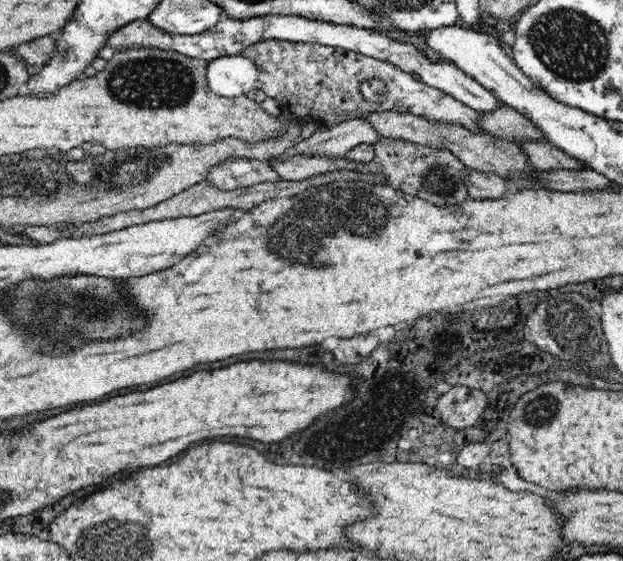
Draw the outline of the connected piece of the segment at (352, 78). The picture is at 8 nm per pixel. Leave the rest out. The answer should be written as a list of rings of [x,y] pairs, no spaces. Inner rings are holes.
[[[270,38],[242,48],[239,54],[252,60],[258,67],[256,87],[265,92],[266,96],[278,100],[287,114],[293,114],[302,120],[310,117],[332,125],[348,119],[358,119],[370,113],[398,111],[428,120],[460,125],[474,133],[488,133],[479,124],[480,112],[453,96],[428,86],[424,81],[416,80],[411,73],[404,72],[395,64],[360,52],[318,42]],[[368,78],[385,81],[388,92],[381,103],[362,99],[360,82]]]

